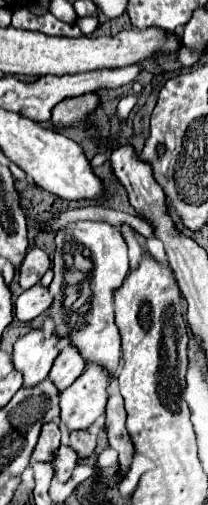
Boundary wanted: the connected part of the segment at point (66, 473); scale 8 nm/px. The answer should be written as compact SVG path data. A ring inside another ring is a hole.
M60 446L60 450L58 450L58 454L56 454L56 460L52 462L54 464L54 468L56 468L56 478L58 480L70 480L72 478L72 470L76 468L76 464L78 464L78 454L76 454L76 450L72 450L70 446Z

